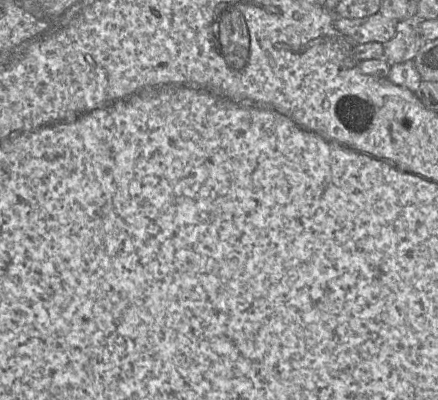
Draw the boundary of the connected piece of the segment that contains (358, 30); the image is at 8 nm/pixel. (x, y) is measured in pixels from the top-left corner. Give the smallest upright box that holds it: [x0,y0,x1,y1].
[333,11,398,44]

